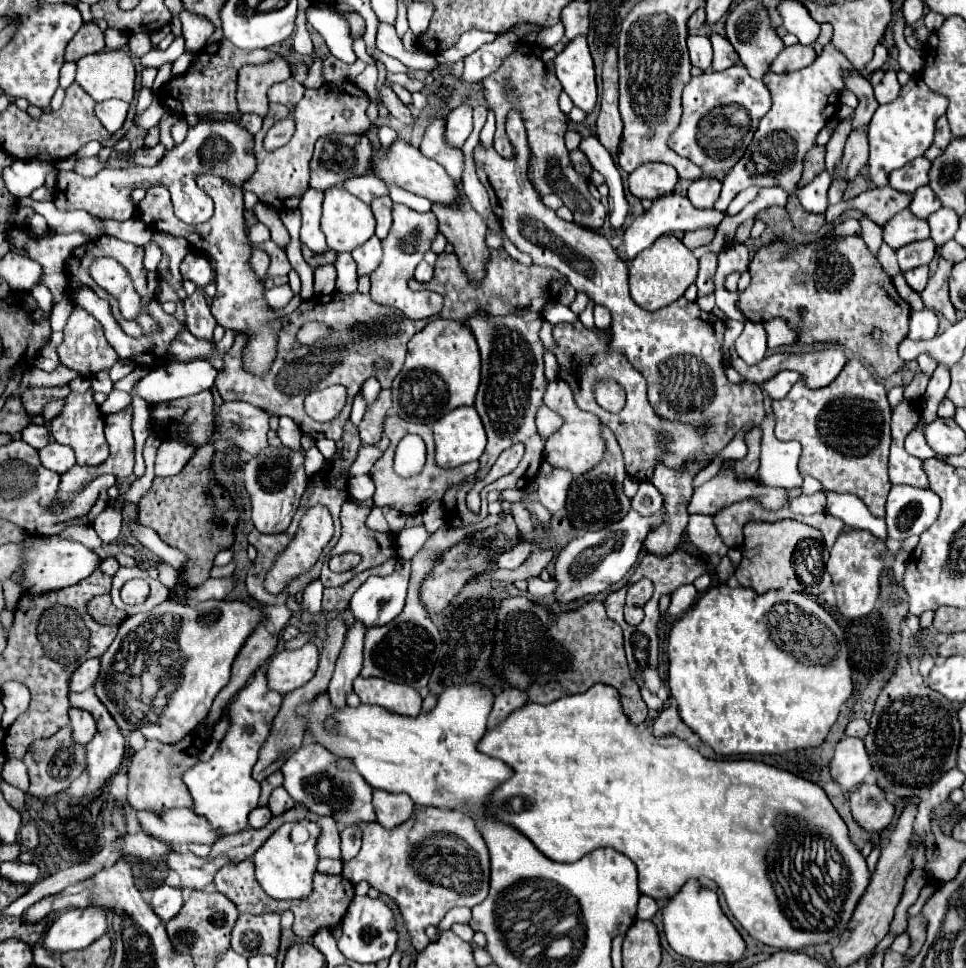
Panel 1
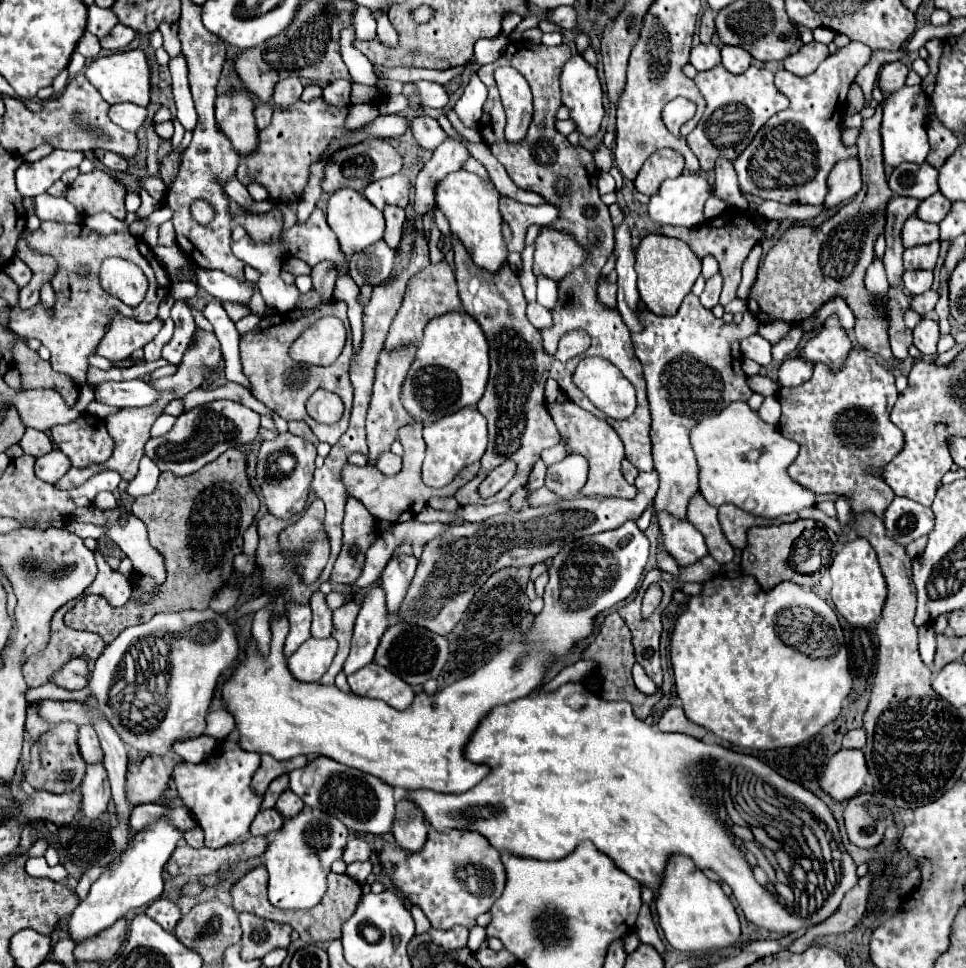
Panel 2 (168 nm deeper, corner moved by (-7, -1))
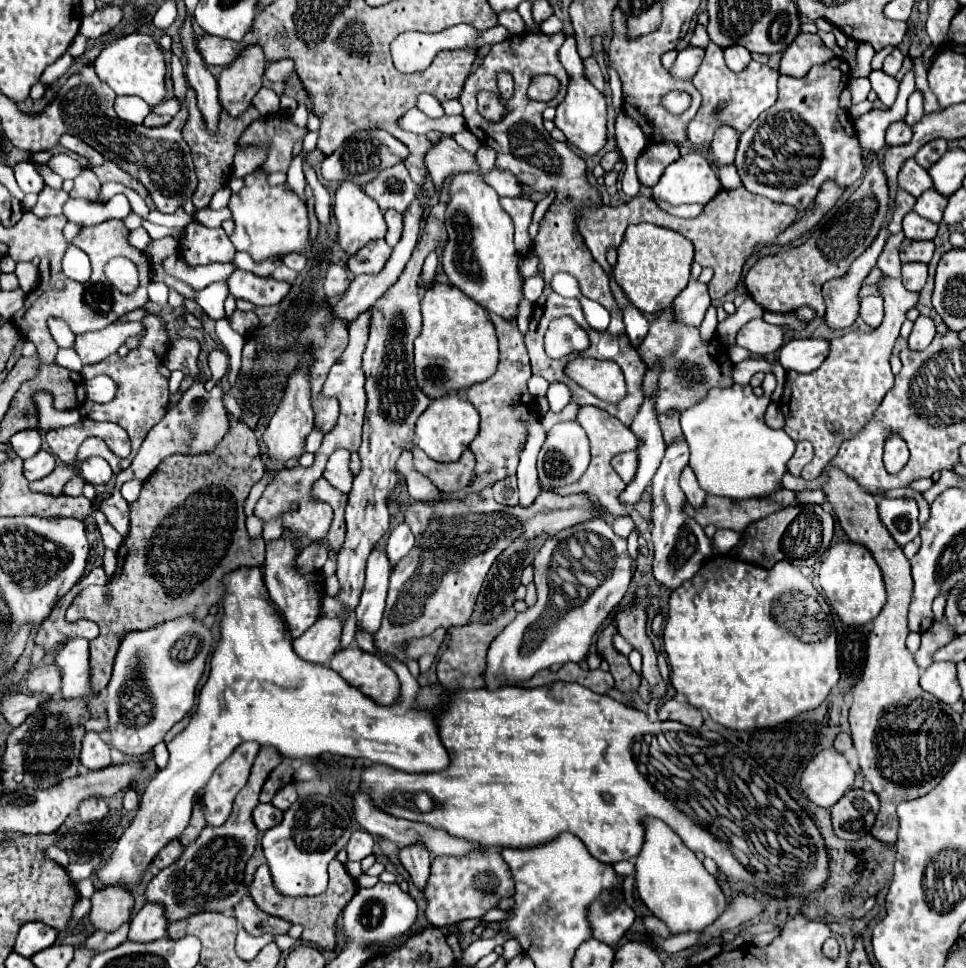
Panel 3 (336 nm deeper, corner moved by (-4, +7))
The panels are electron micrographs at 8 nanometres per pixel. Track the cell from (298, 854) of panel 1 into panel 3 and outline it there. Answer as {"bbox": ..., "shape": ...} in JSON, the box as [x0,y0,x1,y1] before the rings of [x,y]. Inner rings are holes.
{"bbox":[261,797,355,895],"shape":[[[299,797],[277,827],[263,833],[261,845],[273,883],[283,895],[321,895],[327,889],[327,865],[349,843],[355,823],[351,813],[333,797]]]}

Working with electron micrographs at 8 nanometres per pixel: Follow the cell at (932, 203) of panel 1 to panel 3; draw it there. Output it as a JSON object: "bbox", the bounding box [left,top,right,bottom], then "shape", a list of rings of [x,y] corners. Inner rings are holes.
{"bbox":[915,189,947,223],"shape":[[[927,189],[915,203],[915,213],[933,221],[933,223],[941,223],[943,219],[943,209],[947,205],[947,199],[943,195],[939,195],[935,189]]]}

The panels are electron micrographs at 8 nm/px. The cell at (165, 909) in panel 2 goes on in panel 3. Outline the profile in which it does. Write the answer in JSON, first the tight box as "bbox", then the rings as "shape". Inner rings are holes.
{"bbox":[127,903,167,943],"shape":[[[149,903],[133,917],[127,939],[135,943],[151,943],[165,935],[167,935],[167,919],[163,915],[163,907]]]}

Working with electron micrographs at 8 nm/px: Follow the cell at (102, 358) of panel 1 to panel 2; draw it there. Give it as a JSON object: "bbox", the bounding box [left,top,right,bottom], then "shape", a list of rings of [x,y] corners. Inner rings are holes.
{"bbox":[10,221,170,385],"shape":[[[44,221],[38,231],[28,231],[28,243],[30,247],[36,247],[36,251],[50,253],[58,261],[58,271],[56,271],[56,277],[52,279],[52,287],[56,291],[56,307],[52,313],[46,311],[42,305],[36,305],[30,309],[14,307],[10,313],[10,329],[26,339],[30,337],[40,339],[42,345],[50,349],[52,369],[72,377],[76,385],[84,385],[88,357],[96,355],[96,347],[108,329],[112,311],[118,311],[121,315],[140,322],[152,321],[158,313],[160,301],[170,291],[170,277],[152,255],[152,249],[140,237],[134,237],[130,233],[112,233],[104,237],[104,235],[92,233],[82,223],[70,225],[70,223],[58,223],[58,221]],[[104,257],[128,259],[144,271],[148,280],[148,290],[144,301],[138,307],[128,307],[100,287],[98,271]],[[78,265],[86,265],[88,273],[80,275]]]}

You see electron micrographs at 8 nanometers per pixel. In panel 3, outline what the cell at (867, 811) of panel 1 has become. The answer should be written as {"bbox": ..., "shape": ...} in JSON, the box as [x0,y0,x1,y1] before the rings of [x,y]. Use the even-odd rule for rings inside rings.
{"bbox":[831,789,877,841],"shape":[[[851,789],[831,807],[831,823],[835,835],[845,841],[857,841],[871,831],[877,811],[877,795],[865,789]]]}

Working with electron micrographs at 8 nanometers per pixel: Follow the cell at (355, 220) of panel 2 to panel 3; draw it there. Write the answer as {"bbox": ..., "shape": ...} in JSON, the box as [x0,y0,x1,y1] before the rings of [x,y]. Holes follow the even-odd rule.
{"bbox":[333,183,387,255],"shape":[[[341,183],[333,213],[339,225],[339,245],[347,255],[355,255],[365,243],[381,239],[387,231],[381,209],[355,183]]]}

